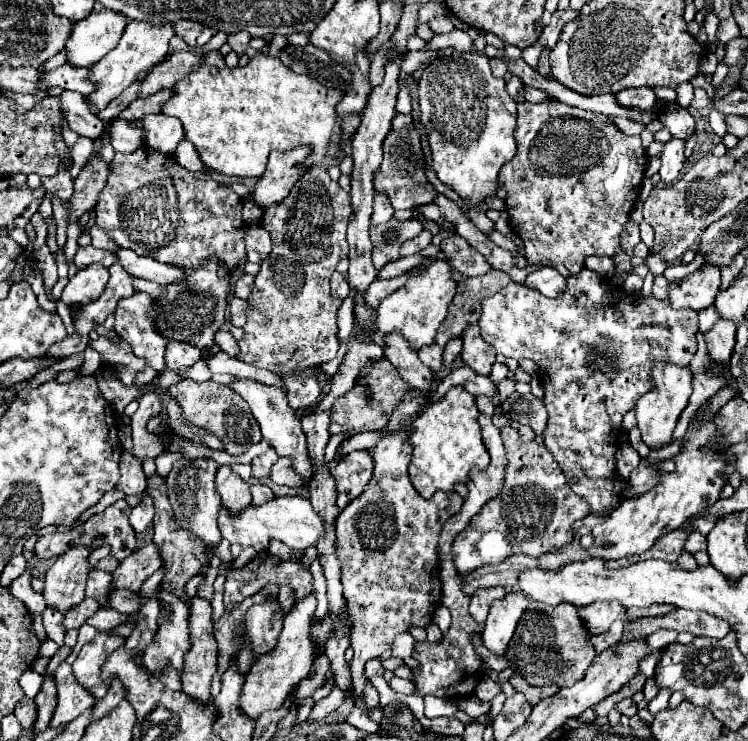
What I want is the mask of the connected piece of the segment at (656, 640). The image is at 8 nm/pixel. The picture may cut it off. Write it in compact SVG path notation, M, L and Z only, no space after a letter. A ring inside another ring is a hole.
M659 629L659 631L655 631L653 635L649 635L649 645L651 645L651 649L655 649L655 651L659 651L659 649L663 649L665 645L669 645L669 643L675 643L677 641L677 631L671 631L671 629Z

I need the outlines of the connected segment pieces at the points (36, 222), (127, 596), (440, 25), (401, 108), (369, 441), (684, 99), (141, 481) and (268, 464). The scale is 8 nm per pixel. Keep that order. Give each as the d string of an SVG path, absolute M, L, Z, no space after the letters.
M36 212L31 218L31 224L36 232L36 239L33 244L32 252L35 252L40 248L46 241L47 237L47 226L38 212Z
M117 589L117 591L109 593L107 607L115 609L119 613L133 613L133 611L139 609L139 595L129 593L127 589Z
M439 17L439 19L429 21L429 27L431 27L435 33L449 33L449 31L455 29L453 23L451 23L451 19L447 19L447 17Z
M407 85L399 87L399 97L397 97L397 113L409 115L411 113L411 93Z
M381 429L381 431L375 431L375 433L371 433L371 431L357 433L357 435L353 435L349 441L343 441L339 449L341 449L343 457L345 457L345 455L349 455L351 451L357 451L357 449L373 449L373 447L381 441L381 437L385 437L385 431L383 431L383 429Z
M681 83L677 85L677 103L681 103L683 107L689 107L691 99L693 99L693 85L691 83Z
M123 451L121 455L121 477L117 481L117 489L121 489L127 495L133 493L145 493L147 489L147 477L143 473L141 463L131 455L131 451Z
M269 449L265 455L255 457L253 463L251 463L253 465L253 477L255 479L269 479L271 477L271 467L273 467L275 459L279 459L275 449Z

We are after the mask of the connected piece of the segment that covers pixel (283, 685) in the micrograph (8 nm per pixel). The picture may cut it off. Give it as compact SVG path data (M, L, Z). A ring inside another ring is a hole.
M313 593L309 597L297 601L293 605L291 613L283 621L283 631L279 635L275 649L269 651L267 655L261 655L261 659L255 661L249 675L245 677L245 683L243 683L243 689L239 695L239 703L241 703L241 711L247 713L249 719L257 721L261 717L261 713L281 709L283 703L287 701L287 697L291 695L291 691L295 689L295 685L309 675L309 671L313 667L313 655L315 655L311 639L309 639L309 625L313 621L315 607L317 607L317 601L315 601Z

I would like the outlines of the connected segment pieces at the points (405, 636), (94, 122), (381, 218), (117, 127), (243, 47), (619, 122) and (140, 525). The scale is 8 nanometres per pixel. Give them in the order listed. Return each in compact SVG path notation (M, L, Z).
M401 633L401 637L397 637L397 641L393 643L393 657L405 659L405 657L413 657L415 653L415 639L411 637L411 633Z
M63 91L59 99L61 99L61 109L65 113L65 119L75 133L91 139L97 139L103 133L107 123L89 111L89 105L81 93Z
M375 193L375 205L373 205L373 215L371 215L371 229L379 227L381 223L387 223L389 217L393 217L393 207L389 205L385 195Z
M121 117L109 121L109 131L111 131L111 143L115 151L131 153L131 149L137 149L137 145L143 145L145 141L145 129L131 127L127 121L121 121Z
M241 31L241 33L237 33L237 35L229 35L229 37L227 37L227 45L229 45L237 55L243 55L243 53L247 51L249 41L251 41L251 37L249 37L249 33L245 33L245 31Z
M609 117L617 127L621 127L627 135L641 135L645 125L643 123L637 123L637 121L631 121L631 119L625 119L625 117Z
M145 493L141 503L137 507L133 507L131 515L129 515L129 523L137 533L143 533L145 529L149 529L153 525L153 515L155 515L155 507L153 507L153 499Z

